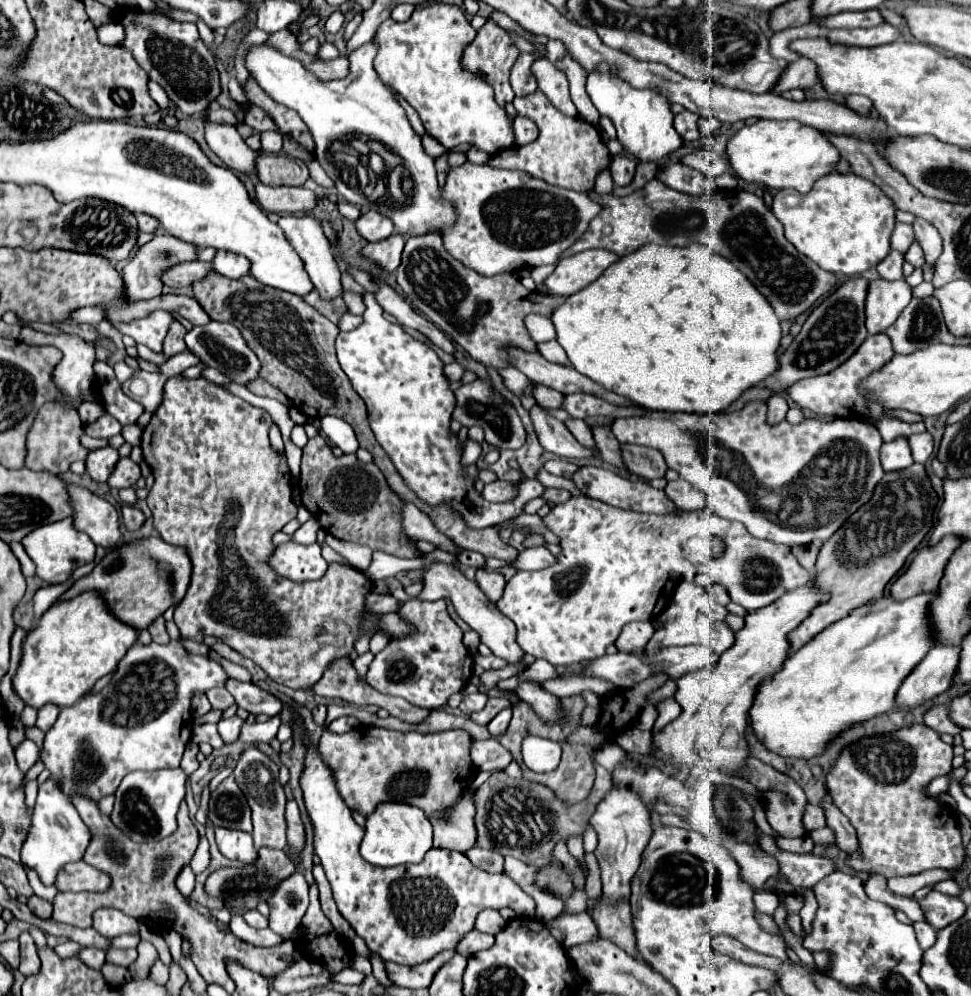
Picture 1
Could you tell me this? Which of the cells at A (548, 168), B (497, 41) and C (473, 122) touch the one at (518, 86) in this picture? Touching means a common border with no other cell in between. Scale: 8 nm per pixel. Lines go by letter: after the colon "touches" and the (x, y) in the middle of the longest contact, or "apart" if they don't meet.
A: touches (528, 95)
B: touches (509, 76)
C: apart

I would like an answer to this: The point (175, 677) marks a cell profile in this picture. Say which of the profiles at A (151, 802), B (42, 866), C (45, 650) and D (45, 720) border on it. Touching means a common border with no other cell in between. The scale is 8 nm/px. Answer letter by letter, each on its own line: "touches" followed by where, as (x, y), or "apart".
A: touches (144, 770)
B: touches (61, 787)
C: touches (124, 655)
D: touches (54, 721)

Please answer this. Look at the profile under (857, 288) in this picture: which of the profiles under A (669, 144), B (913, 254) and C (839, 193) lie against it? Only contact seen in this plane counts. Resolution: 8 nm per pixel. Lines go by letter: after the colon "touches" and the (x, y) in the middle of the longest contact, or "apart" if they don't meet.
A: apart
B: apart
C: touches (852, 276)

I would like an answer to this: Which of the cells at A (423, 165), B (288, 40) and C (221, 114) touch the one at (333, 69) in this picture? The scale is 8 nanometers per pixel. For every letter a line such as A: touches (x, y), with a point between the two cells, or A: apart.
A: touches (330, 79)
B: touches (311, 61)
C: apart

